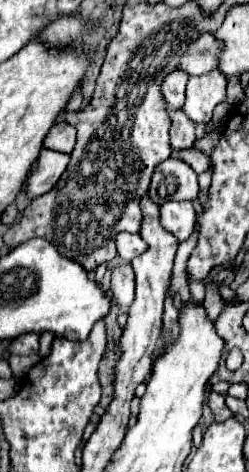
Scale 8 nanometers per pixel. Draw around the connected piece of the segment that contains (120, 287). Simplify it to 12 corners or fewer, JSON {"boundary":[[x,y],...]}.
{"boundary":[[114,267],[112,293],[122,311],[134,301],[134,271]]}

